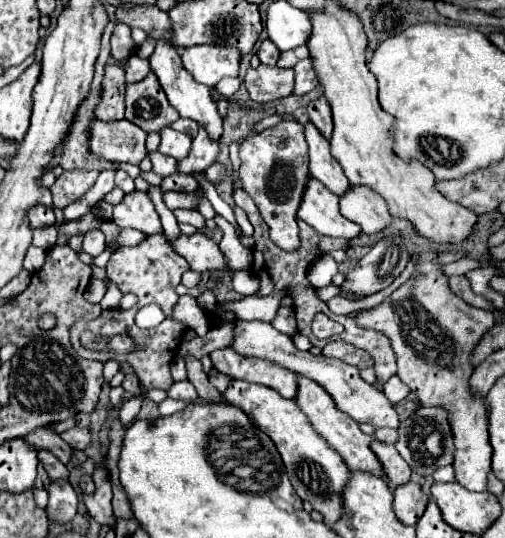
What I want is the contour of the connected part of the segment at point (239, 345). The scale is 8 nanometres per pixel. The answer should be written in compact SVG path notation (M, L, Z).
M237 320L235 322L235 340L231 342L231 348L235 352L239 352L241 356L255 356L255 358L265 358L271 360L279 366L289 368L291 372L299 372L309 376L311 380L319 382L335 400L335 404L349 414L353 420L367 422L375 428L381 426L389 426L389 428L397 428L399 426L399 414L395 410L395 406L385 398L383 392L379 392L377 388L373 388L371 384L367 384L361 376L357 368L351 368L349 364L335 360L335 358L325 358L325 356L313 356L309 352L301 352L293 346L291 338L283 332L279 332L277 328L273 328L273 324L269 322L245 322L245 320Z

